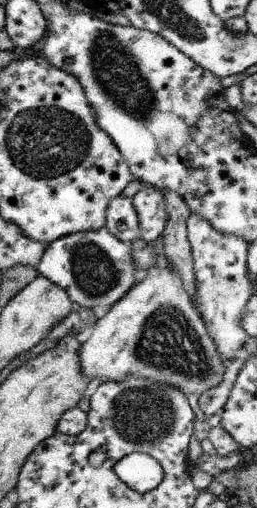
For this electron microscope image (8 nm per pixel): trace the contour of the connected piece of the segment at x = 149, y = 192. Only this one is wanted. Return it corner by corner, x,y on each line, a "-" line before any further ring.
142,185
131,198
139,223
139,239
148,243
157,244
165,228
167,213
162,193
149,185

